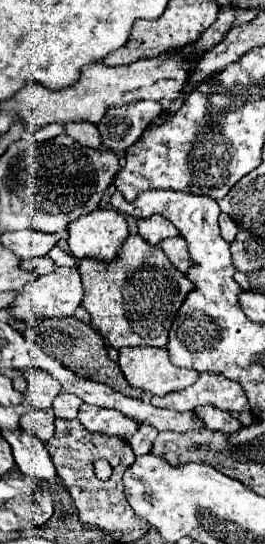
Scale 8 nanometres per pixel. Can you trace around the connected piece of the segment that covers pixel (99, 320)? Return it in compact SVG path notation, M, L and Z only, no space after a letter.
M128 235L120 245L120 255L112 263L100 263L100 259L82 259L78 263L86 295L82 307L90 313L90 325L104 333L110 347L166 347L168 331L176 311L192 291L194 283L158 249L148 245L140 235Z

